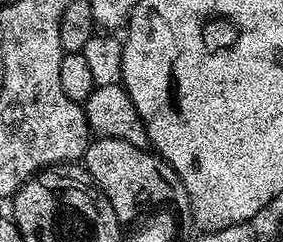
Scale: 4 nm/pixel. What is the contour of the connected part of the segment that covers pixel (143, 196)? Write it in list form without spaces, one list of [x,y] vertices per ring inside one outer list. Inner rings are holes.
[[[98,137],[90,140],[83,158],[85,170],[93,176],[93,182],[107,195],[115,215],[123,223],[129,223],[144,209],[157,209],[160,205],[170,205],[174,209],[178,226],[190,224],[189,196],[179,179],[179,175],[156,152],[149,149],[131,147],[123,139]]]

